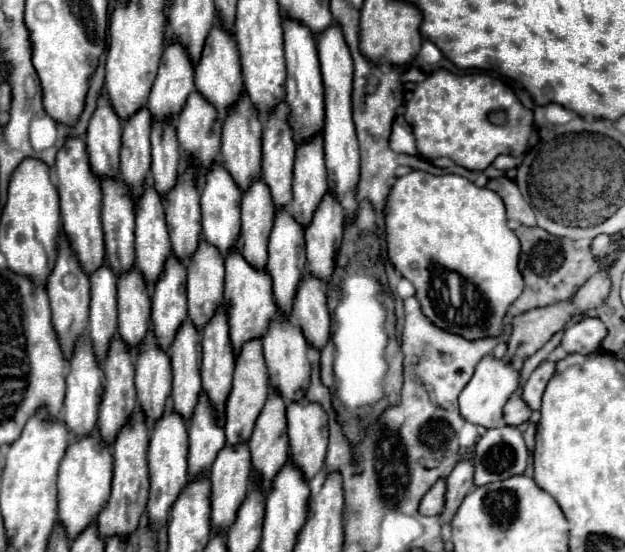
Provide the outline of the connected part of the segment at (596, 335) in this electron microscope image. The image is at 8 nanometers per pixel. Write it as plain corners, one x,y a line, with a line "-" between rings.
582,318
580,322
572,324
570,328
564,330
562,338
562,348
568,354
590,354
600,350
602,338
608,334
606,326
598,318

